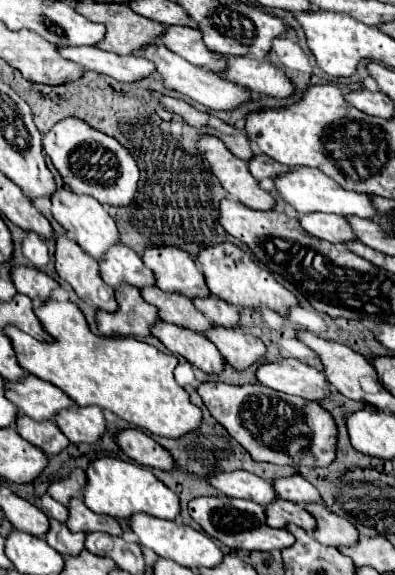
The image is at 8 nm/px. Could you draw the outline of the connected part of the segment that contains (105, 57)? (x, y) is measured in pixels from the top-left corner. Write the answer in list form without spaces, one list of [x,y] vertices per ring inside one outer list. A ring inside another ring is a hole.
[[[62,48],[60,54],[86,70],[112,76],[118,82],[138,82],[156,76],[154,62],[142,56],[116,56],[100,48]]]

